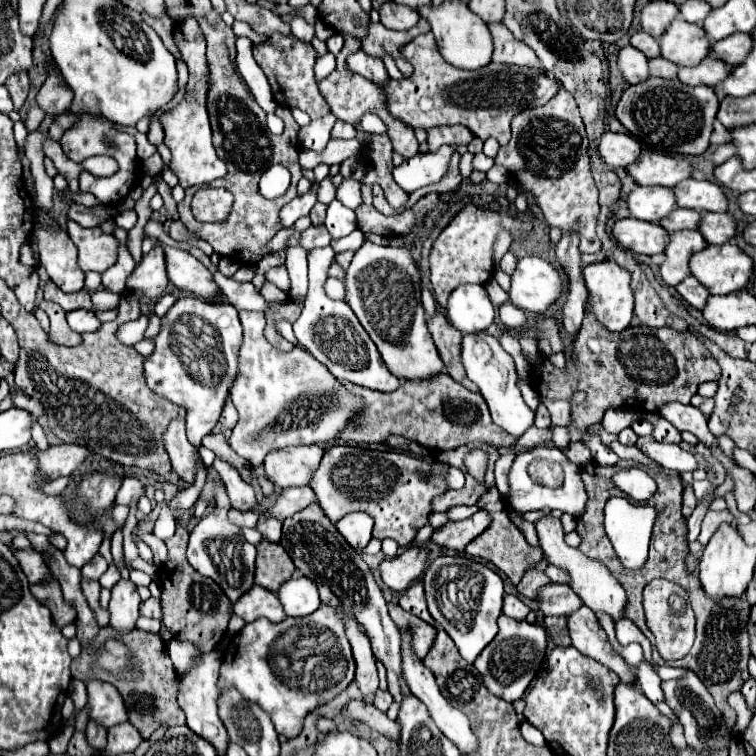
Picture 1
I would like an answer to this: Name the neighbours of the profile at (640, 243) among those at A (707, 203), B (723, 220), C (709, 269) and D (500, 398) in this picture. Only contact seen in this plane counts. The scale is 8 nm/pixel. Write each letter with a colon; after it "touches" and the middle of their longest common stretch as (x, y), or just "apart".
A: apart
B: apart
C: apart
D: apart

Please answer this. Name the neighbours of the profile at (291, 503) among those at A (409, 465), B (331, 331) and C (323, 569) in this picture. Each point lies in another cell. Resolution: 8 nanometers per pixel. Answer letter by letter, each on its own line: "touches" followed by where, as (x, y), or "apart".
A: touches (314, 493)
B: apart
C: touches (299, 510)

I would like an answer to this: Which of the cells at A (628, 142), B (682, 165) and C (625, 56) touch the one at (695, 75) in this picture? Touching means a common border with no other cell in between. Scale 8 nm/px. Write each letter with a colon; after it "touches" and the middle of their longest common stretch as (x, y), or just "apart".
A: apart
B: apart
C: apart

